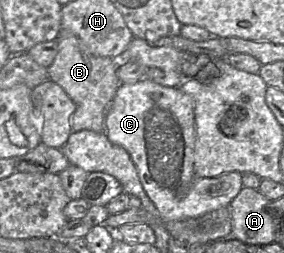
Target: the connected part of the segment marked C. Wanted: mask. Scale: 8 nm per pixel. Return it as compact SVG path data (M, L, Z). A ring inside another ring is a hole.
M149 79L120 84L105 117L105 133L111 143L129 153L163 224L228 207L243 188L242 173L238 171L207 178L197 178L193 173L194 101L179 87L162 86Z

